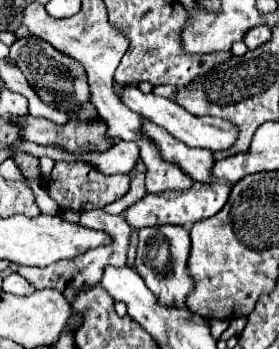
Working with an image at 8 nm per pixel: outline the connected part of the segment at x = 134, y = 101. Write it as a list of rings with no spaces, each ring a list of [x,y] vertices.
[[[126,86],[122,90],[120,98],[130,110],[142,114],[144,118],[150,118],[154,124],[166,128],[174,138],[182,140],[188,146],[208,148],[212,152],[224,152],[230,146],[234,146],[234,142],[238,140],[238,126],[232,126],[232,122],[226,122],[224,118],[214,118],[214,116],[192,116],[190,112],[186,112],[176,102],[162,98],[162,96],[154,96],[154,94],[144,94],[136,86]]]

